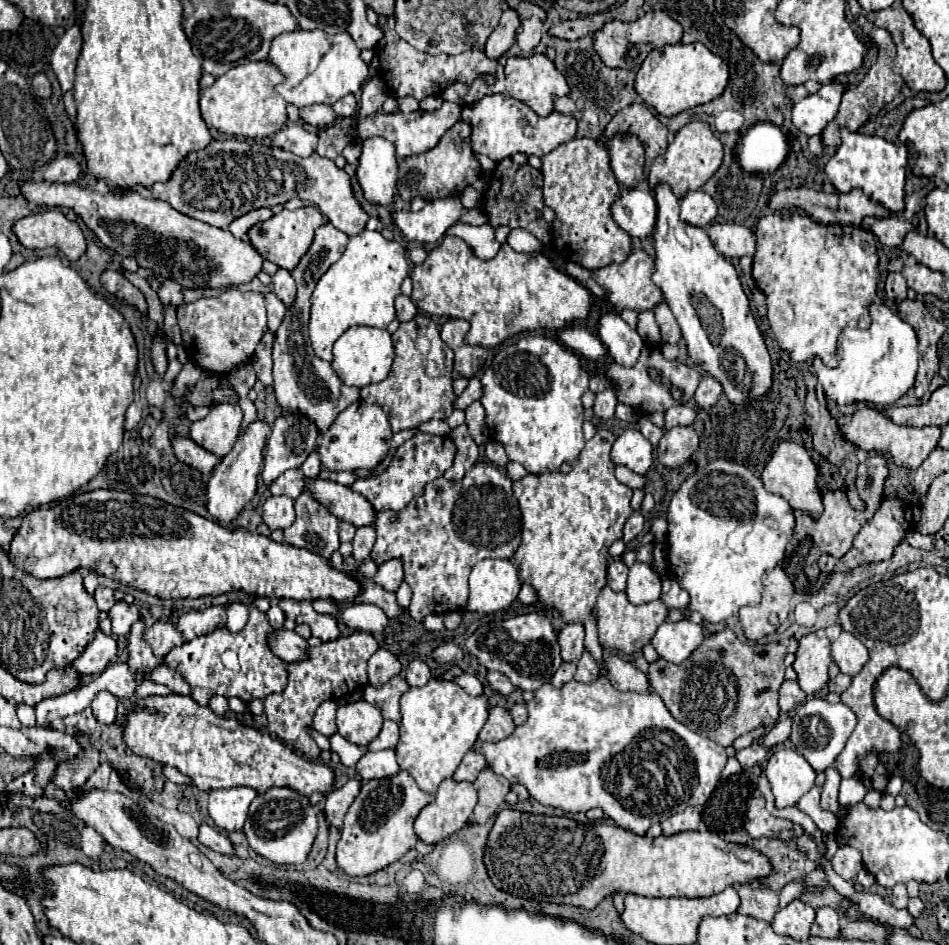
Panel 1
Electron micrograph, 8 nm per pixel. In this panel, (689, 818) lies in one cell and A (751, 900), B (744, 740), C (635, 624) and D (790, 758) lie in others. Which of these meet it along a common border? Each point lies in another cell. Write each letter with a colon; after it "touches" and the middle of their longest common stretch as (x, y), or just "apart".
A: apart
B: apart
C: apart
D: apart

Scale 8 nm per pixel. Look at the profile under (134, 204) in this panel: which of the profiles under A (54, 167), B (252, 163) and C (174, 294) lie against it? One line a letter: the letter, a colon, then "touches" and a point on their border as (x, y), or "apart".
A: touches (59, 181)
B: touches (189, 215)
C: touches (175, 281)

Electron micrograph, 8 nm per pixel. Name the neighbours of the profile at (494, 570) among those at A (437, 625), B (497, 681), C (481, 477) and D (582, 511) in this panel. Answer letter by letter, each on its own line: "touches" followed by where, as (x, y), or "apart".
A: apart
B: apart
C: touches (470, 573)
D: touches (517, 570)

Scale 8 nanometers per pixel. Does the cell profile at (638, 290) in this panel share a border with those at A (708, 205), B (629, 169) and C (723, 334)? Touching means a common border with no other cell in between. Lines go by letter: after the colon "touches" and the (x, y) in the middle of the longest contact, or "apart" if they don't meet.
A: apart
B: apart
C: touches (653, 281)

